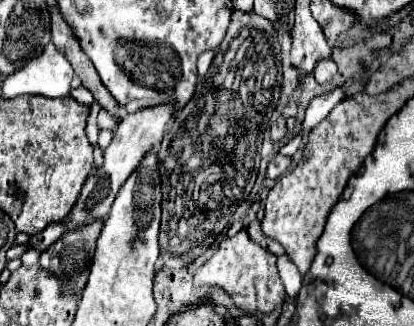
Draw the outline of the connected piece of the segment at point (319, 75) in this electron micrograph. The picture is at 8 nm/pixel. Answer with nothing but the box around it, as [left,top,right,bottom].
[313,60,337,82]

